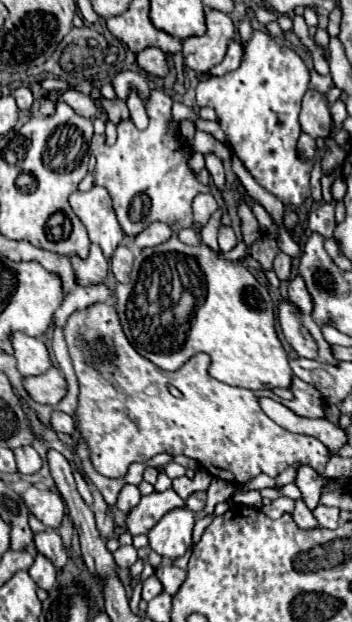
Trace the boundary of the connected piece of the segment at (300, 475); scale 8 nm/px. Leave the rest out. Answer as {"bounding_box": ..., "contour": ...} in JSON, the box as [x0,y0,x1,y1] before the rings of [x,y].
{"bounding_box":[296,465,328,511],"contour":[[[308,465],[300,467],[300,471],[297,472],[296,485],[301,491],[302,498],[307,507],[311,511],[313,511],[319,503],[324,483],[328,483],[328,479],[320,477],[320,475],[318,475],[312,467],[308,467]]]}

